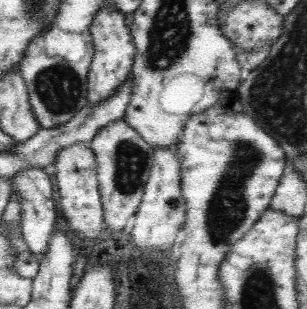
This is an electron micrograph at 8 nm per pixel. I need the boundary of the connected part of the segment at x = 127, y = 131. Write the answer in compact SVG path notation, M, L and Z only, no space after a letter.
M124 120L102 126L90 144L96 157L104 228L107 232L113 233L116 238L124 229L129 228L129 224L137 213L146 182L149 180L151 168L155 162L154 149Z

